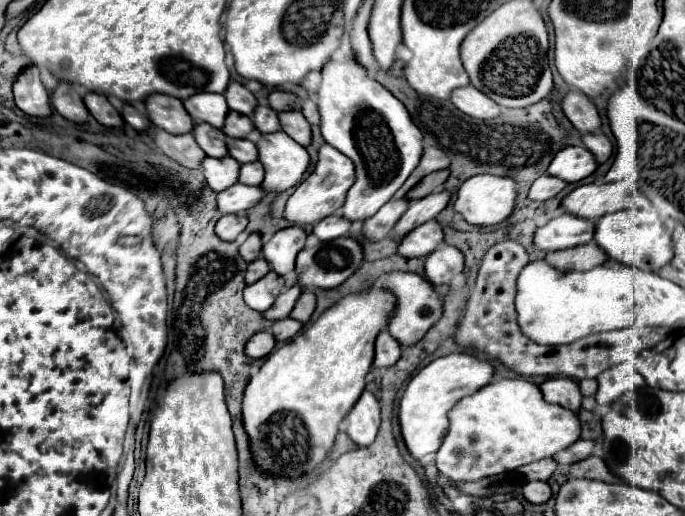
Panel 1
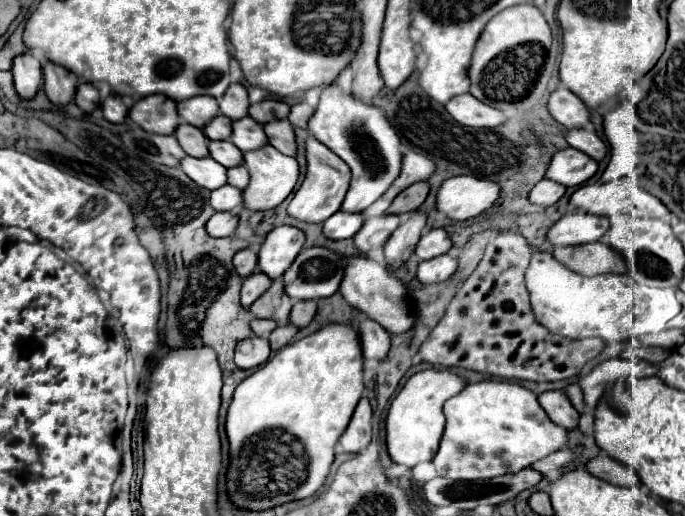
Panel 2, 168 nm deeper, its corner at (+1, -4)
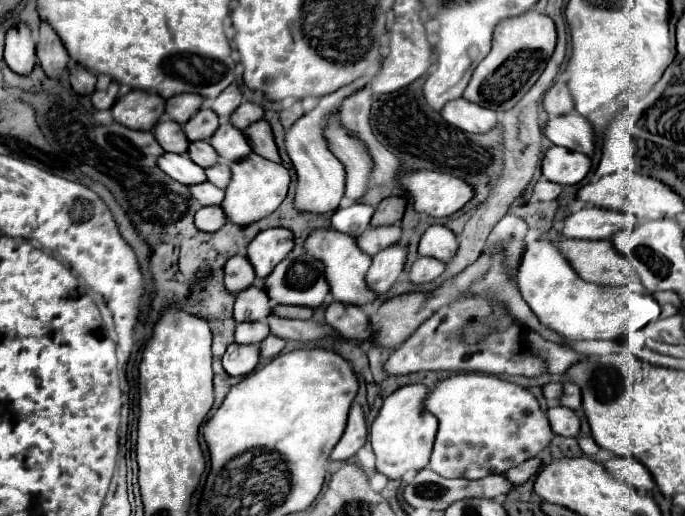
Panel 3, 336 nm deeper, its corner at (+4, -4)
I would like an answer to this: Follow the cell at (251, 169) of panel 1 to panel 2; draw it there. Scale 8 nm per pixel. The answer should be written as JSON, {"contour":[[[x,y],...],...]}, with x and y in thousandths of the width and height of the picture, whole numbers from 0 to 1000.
{"contour":[[[342,322],[342,326],[336,326],[336,329],[330,329],[330,341],[333,341],[333,357],[336,360],[345,360],[345,364],[350,364],[350,368],[356,368],[359,364],[359,357],[362,357],[362,333],[359,333],[359,326],[356,322]]]}

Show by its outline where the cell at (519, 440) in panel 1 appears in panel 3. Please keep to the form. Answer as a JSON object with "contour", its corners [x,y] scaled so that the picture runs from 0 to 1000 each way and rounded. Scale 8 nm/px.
{"contour":[[[667,725],[644,736],[620,775],[620,791],[638,806],[641,837],[635,849],[635,868],[629,880],[626,907],[641,922],[653,926],[682,926],[699,930],[717,919],[734,919],[761,895],[781,888],[790,872],[804,860],[807,837],[796,798],[787,791],[781,767],[746,740],[737,740],[714,725]]]}

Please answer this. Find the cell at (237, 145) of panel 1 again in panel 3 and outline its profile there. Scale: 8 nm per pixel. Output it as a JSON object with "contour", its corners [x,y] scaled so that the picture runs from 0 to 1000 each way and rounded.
{"contour":[[[279,275],[273,302],[285,318],[291,318],[296,326],[308,326],[308,322],[314,322],[320,314],[320,298],[305,275]]]}

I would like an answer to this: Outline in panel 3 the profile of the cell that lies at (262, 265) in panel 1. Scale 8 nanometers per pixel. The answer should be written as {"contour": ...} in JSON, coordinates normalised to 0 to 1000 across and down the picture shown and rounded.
{"contour":[[[369,550],[346,570],[346,581],[343,581],[343,620],[346,624],[387,620],[393,605],[396,605],[393,578],[381,550]]]}

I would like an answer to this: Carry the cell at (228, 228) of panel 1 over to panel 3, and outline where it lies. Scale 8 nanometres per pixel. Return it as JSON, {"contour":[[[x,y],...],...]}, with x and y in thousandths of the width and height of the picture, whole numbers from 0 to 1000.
{"contour":[[[299,399],[285,415],[285,438],[296,450],[317,450],[331,430],[331,419],[323,399]]]}

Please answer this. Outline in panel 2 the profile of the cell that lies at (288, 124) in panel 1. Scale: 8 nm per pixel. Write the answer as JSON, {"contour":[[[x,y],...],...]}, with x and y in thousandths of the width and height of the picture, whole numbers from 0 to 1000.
{"contour":[[[397,233],[385,240],[385,256],[391,264],[391,279],[397,279],[406,295],[418,302],[432,302],[432,271],[429,252],[420,233]]]}

